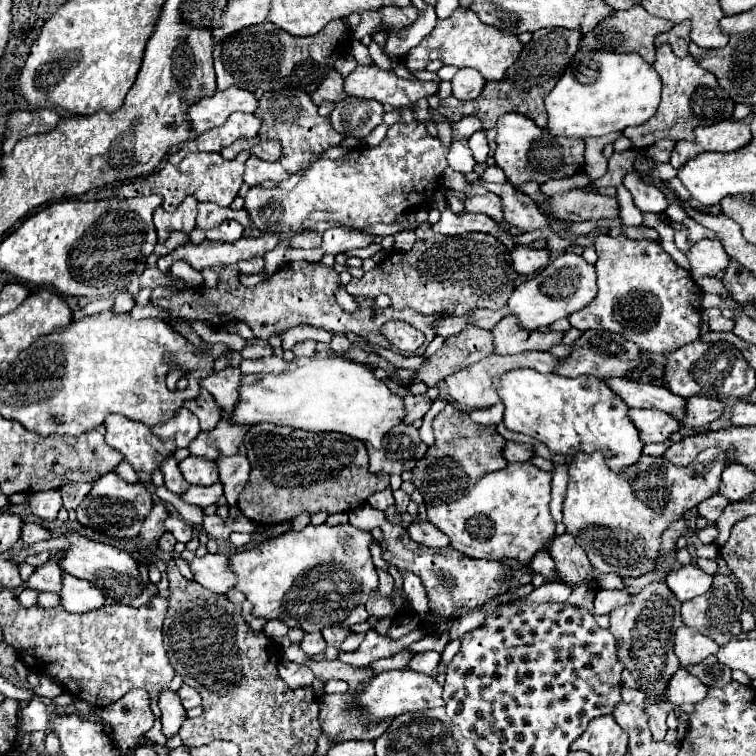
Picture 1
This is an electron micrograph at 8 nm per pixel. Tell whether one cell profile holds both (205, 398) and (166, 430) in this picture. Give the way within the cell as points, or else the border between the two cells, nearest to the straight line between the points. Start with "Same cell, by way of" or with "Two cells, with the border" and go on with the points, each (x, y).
Two cells, with the border (183, 407), (187, 408), (188, 410), (191, 410), (198, 417), (201, 431)

